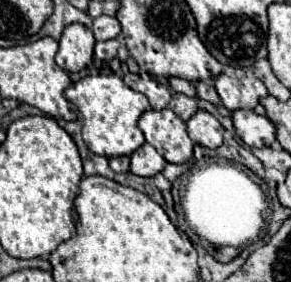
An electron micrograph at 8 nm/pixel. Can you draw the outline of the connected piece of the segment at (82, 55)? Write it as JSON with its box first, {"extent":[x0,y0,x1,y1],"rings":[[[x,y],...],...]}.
{"extent":[55,23,95,73],"rings":[[[71,23],[63,29],[55,63],[67,73],[81,71],[93,59],[93,47],[95,47],[93,31],[81,23]]]}

